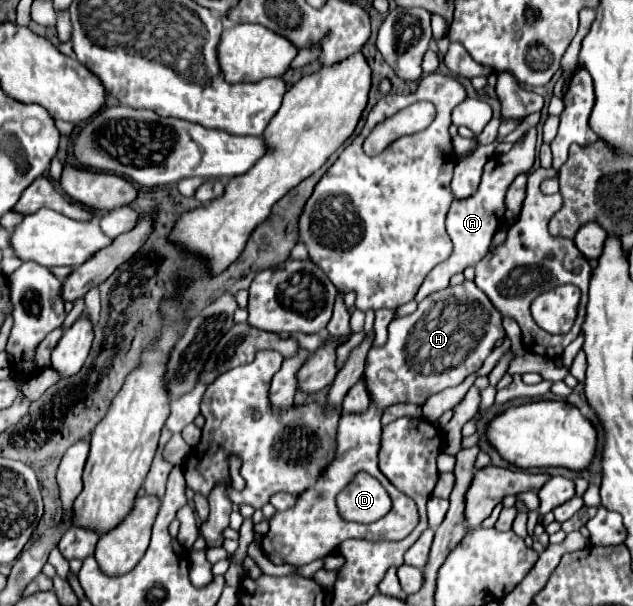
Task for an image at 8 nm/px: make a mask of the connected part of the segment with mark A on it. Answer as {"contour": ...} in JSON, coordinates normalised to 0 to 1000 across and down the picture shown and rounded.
{"contour":[[[840,211],[840,215],[834,215],[828,221],[828,228],[821,234],[812,238],[812,244],[803,254],[780,254],[780,259],[771,264],[765,274],[758,307],[755,307],[752,320],[714,333],[711,350],[708,350],[708,360],[705,360],[705,383],[708,383],[708,389],[717,399],[717,416],[714,416],[714,422],[705,432],[692,436],[673,455],[667,475],[657,485],[657,498],[664,498],[667,492],[673,492],[682,482],[701,479],[711,469],[711,459],[717,452],[733,449],[739,439],[749,442],[758,432],[758,426],[768,422],[771,406],[774,406],[774,396],[777,396],[780,383],[787,380],[790,366],[796,363],[796,350],[799,350],[799,337],[796,337],[799,314],[812,300],[812,294],[818,287],[837,284],[837,277],[844,271],[844,261],[847,261],[844,244],[847,244],[847,215]]]}

